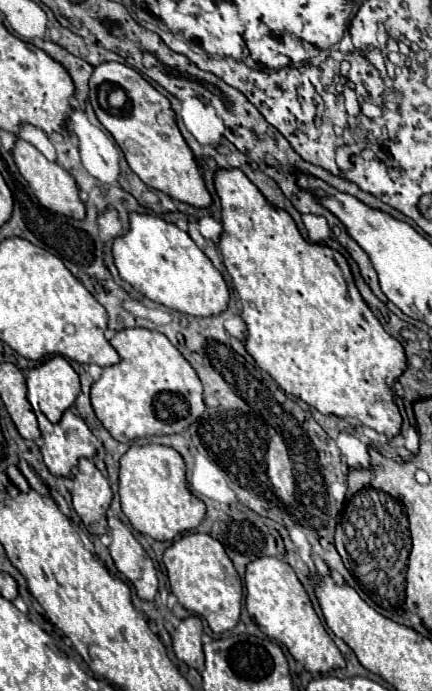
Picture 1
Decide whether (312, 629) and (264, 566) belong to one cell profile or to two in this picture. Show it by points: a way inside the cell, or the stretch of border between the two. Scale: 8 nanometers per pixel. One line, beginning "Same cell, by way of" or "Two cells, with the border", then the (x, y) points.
Same cell, by way of (298, 604)

